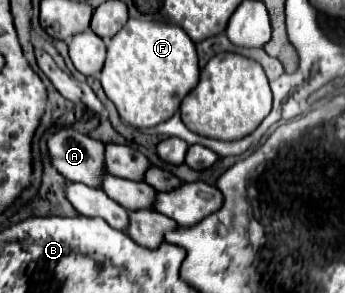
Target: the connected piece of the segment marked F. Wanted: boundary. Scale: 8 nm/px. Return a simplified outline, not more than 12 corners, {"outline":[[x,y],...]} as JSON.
{"outline":[[128,18],[100,82],[126,124],[168,120],[196,86],[180,26]]}

